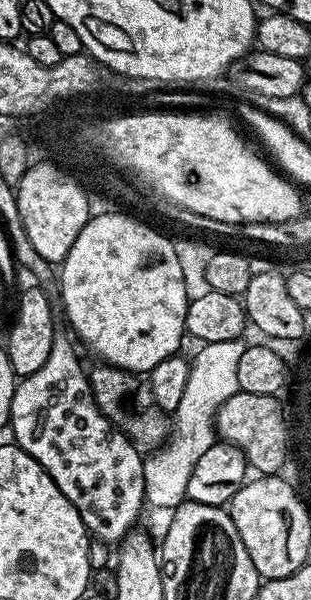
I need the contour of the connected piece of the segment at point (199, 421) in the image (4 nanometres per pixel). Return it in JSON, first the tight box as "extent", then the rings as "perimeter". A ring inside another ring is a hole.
{"extent":[143,340,246,511],"perimeter":[[[241,340],[224,343],[205,343],[202,349],[190,361],[188,384],[184,387],[184,396],[180,398],[180,407],[172,415],[170,432],[165,441],[147,456],[143,463],[145,504],[154,509],[173,511],[187,500],[188,479],[193,468],[204,451],[216,442],[214,420],[224,403],[239,393],[236,383],[236,366],[240,355],[244,355],[246,345]]]}

